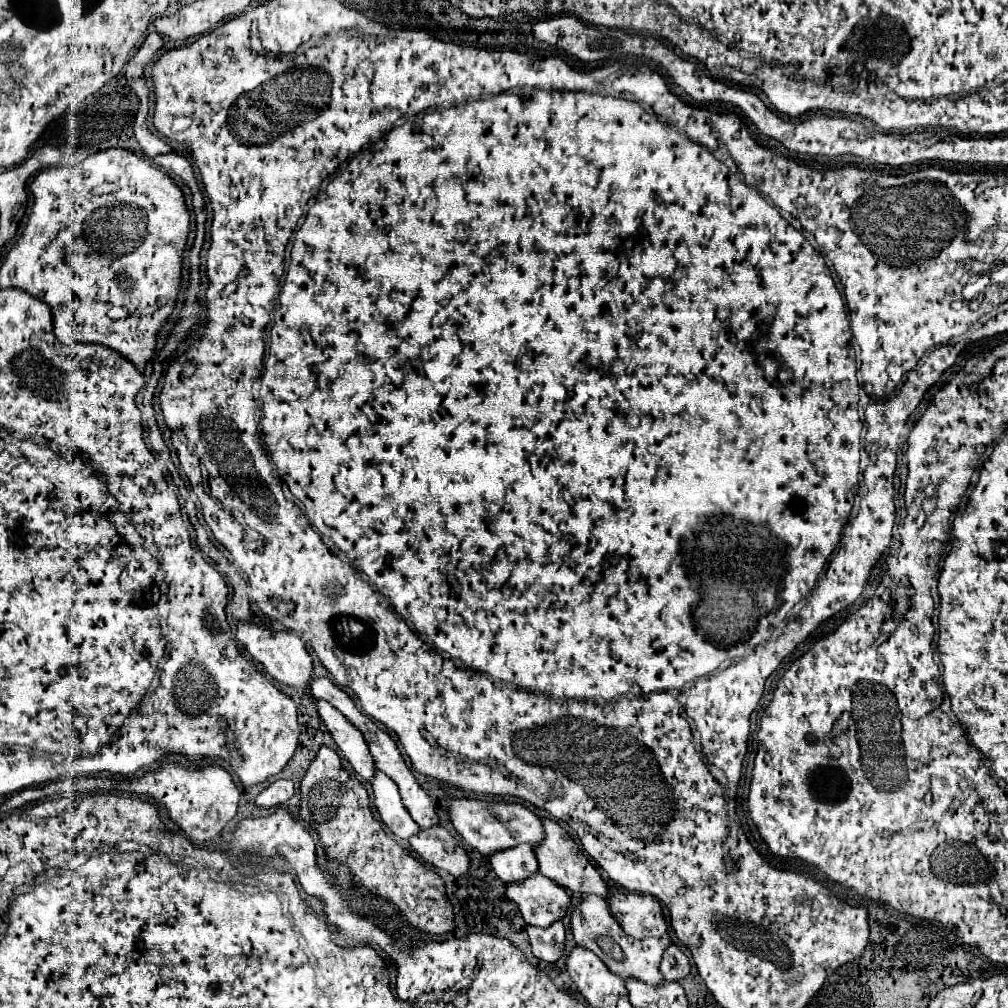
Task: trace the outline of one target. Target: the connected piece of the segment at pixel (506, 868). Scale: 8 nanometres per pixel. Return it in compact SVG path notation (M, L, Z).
M520 844L516 848L510 848L510 850L504 850L504 852L496 852L488 860L492 864L492 870L498 874L498 878L504 884L522 882L528 876L538 872L536 854L534 854L532 848L528 848L528 844Z

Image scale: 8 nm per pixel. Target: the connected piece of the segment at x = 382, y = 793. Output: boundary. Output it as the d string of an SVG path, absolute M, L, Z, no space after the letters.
M376 772L370 784L374 790L374 804L380 812L382 822L390 828L390 832L402 840L408 840L410 836L418 834L420 826L412 820L412 816L404 808L394 780L390 780L384 772Z

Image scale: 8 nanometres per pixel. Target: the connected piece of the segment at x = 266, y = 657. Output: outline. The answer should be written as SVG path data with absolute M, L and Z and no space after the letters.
M238 622L236 640L244 646L244 650L252 656L254 662L258 662L258 664L264 666L264 670L266 670L276 682L284 682L284 684L288 684L288 686L292 686L292 688L300 688L310 700L314 700L312 694L310 694L310 682L312 682L312 656L308 654L308 650L306 650L306 646L304 646L304 642L302 642L300 636L296 636L294 632L272 632L272 630L268 630L268 628L256 626L254 622Z

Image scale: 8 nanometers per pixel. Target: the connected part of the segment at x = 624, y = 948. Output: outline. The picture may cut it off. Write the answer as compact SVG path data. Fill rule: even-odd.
M598 896L582 898L582 902L572 912L572 934L574 934L574 940L578 946L584 946L584 948L592 950L594 954L598 954L600 960L606 964L606 968L612 974L618 974L622 980L636 978L650 986L662 984L664 978L662 978L658 966L660 966L664 948L672 942L670 936L666 934L662 938L642 938L642 940L628 936L616 922L616 918L612 916L604 898L598 898Z

